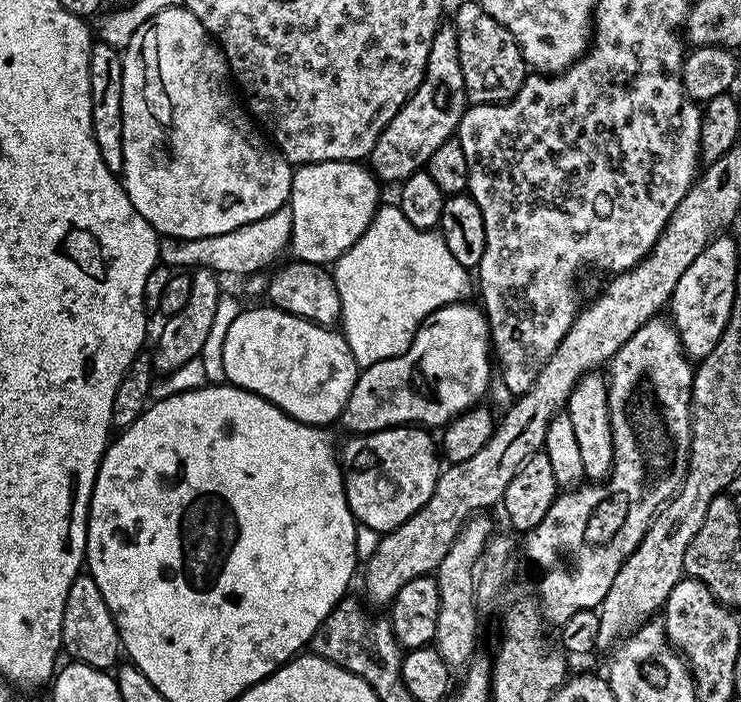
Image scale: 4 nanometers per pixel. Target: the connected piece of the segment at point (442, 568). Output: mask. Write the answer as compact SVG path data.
M488 514L473 515L460 527L458 538L450 546L446 558L436 567L434 579L438 586L438 626L434 647L449 669L460 670L473 659L476 646L476 581L478 565L481 563L488 541L492 539L494 529Z

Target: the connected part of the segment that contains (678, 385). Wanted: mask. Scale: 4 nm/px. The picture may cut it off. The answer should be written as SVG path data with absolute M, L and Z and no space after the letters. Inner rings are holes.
M662 319L647 320L612 355L607 365L608 409L614 442L614 462L607 481L588 482L561 491L550 510L546 510L546 518L523 533L525 554L532 560L540 560L538 607L549 625L565 624L583 608L599 609L606 598L606 590L610 590L614 583L614 574L618 574L622 562L636 549L656 513L672 499L688 473L688 455L692 449L694 368L680 343L680 335L667 319Z

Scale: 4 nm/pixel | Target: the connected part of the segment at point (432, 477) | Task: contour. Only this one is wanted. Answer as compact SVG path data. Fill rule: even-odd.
M393 426L380 432L365 432L353 435L352 440L342 444L342 471L344 493L352 515L361 525L373 528L376 534L392 532L406 522L434 494L434 486L442 471L442 460L438 455L438 444L432 441L433 433L420 426Z

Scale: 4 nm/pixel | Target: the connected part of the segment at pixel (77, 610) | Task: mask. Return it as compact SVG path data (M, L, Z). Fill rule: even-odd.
M87 574L76 576L67 591L66 606L63 607L61 647L63 653L66 656L68 654L68 658L75 663L105 670L111 669L117 663L118 654L120 655L122 645L116 623L112 620L97 583Z

